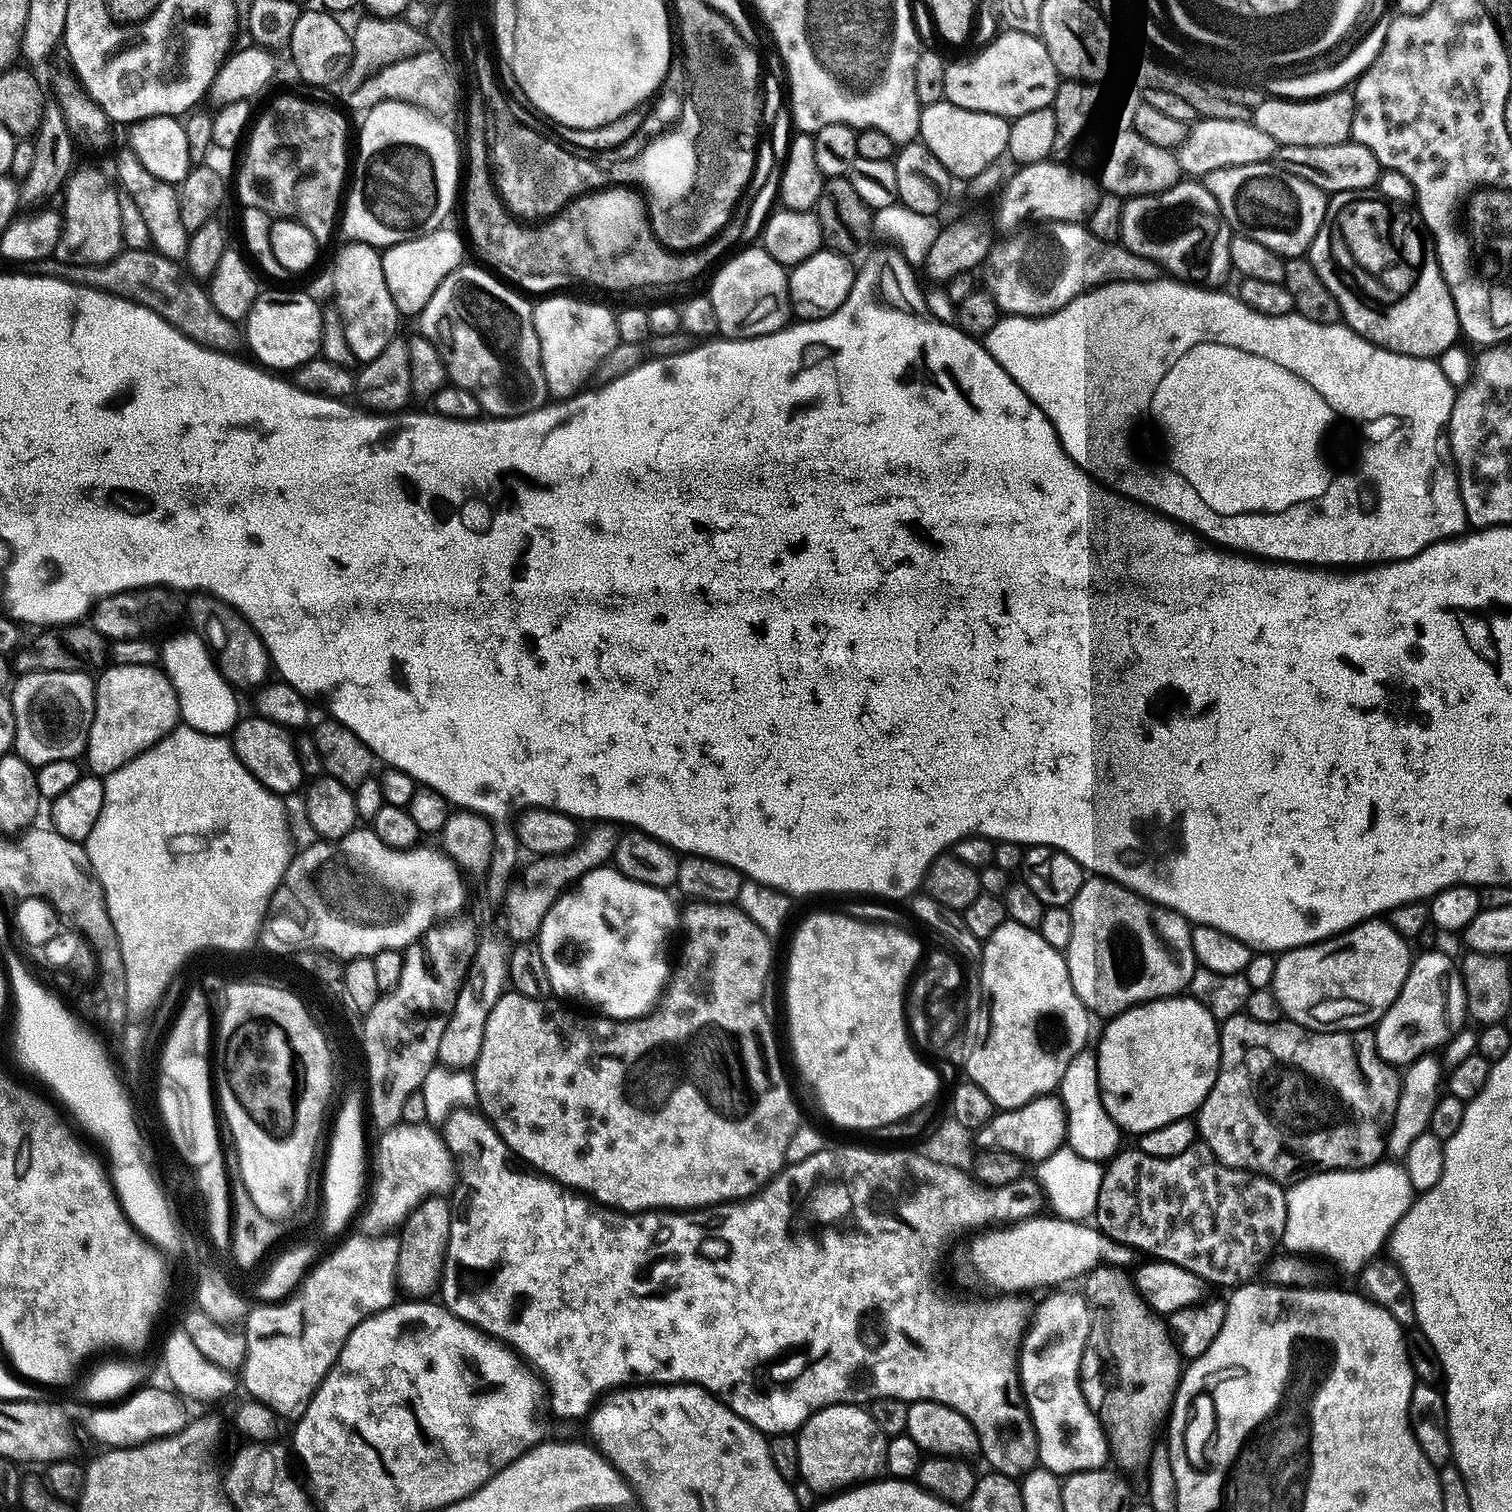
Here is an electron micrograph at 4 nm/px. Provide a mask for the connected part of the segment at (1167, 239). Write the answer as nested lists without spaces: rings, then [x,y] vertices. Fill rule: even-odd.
[[[1175,186],[1167,192],[1125,199],[1120,240],[1125,248],[1150,258],[1175,279],[1201,286],[1220,286],[1232,272],[1230,242],[1233,230],[1214,195],[1203,186]]]

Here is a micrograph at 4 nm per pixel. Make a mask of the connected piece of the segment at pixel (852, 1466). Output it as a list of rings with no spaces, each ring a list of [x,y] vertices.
[[[831,1404],[829,1408],[820,1408],[812,1417],[800,1427],[796,1436],[798,1446],[798,1462],[800,1463],[799,1479],[812,1492],[830,1494],[835,1490],[847,1486],[854,1486],[859,1482],[869,1481],[885,1471],[884,1446],[886,1437],[878,1426],[878,1422],[871,1416],[867,1407],[859,1404]]]

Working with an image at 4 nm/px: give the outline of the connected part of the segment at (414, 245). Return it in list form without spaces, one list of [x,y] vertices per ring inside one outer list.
[[[448,227],[435,228],[434,231],[427,232],[424,236],[383,249],[380,262],[382,264],[382,274],[386,276],[386,290],[390,290],[390,298],[394,298],[394,306],[399,310],[401,317],[419,317],[420,312],[426,306],[426,302],[430,302],[434,290],[438,290],[438,286],[442,286],[442,278],[446,278],[446,274],[450,274],[453,270],[460,267],[461,264],[465,263],[465,237],[461,233],[460,237],[454,229]]]

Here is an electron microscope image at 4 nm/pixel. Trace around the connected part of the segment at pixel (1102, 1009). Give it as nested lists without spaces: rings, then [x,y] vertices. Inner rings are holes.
[[[1089,875],[1072,899],[1070,905],[1072,929],[1066,949],[1070,982],[1078,998],[1088,1007],[1089,1013],[1096,1012],[1103,1018],[1117,1016],[1135,1004],[1149,1000],[1163,1000],[1183,993],[1186,988],[1184,956],[1192,956],[1193,925],[1178,912],[1163,908],[1152,901],[1124,888],[1105,876]]]

